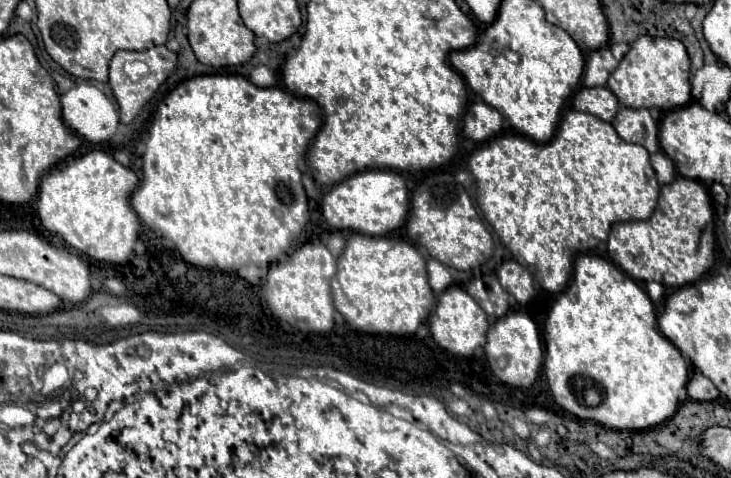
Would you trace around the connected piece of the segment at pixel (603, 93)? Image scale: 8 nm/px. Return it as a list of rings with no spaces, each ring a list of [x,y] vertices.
[[[583,87],[573,97],[573,107],[577,111],[591,113],[603,121],[613,121],[619,111],[619,101],[609,87]]]

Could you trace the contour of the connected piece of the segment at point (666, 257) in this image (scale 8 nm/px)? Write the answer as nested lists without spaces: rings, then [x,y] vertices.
[[[677,177],[673,183],[663,185],[659,205],[655,213],[647,221],[625,221],[613,223],[607,239],[607,249],[611,261],[631,275],[637,281],[657,281],[665,287],[683,287],[687,283],[695,283],[701,279],[713,265],[713,251],[715,251],[715,237],[713,237],[713,211],[709,193],[699,181]]]

